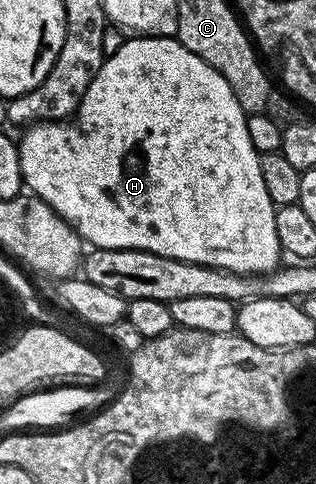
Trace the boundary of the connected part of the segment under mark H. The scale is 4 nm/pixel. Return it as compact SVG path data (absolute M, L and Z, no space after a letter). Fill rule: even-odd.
M137 34L126 39L115 54L105 57L99 74L95 74L91 86L87 86L87 94L83 94L83 102L79 102L77 113L70 120L47 120L43 124L28 125L22 132L25 133L19 139L17 153L24 187L60 214L86 245L107 250L147 250L151 254L183 262L222 268L240 276L261 276L278 267L280 260L277 259L282 259L283 253L279 237L275 234L277 208L271 202L271 194L267 194L263 173L259 171L261 157L255 146L251 146L251 138L247 134L247 113L239 106L227 78L203 62L199 54L191 54L191 50L174 37Z

